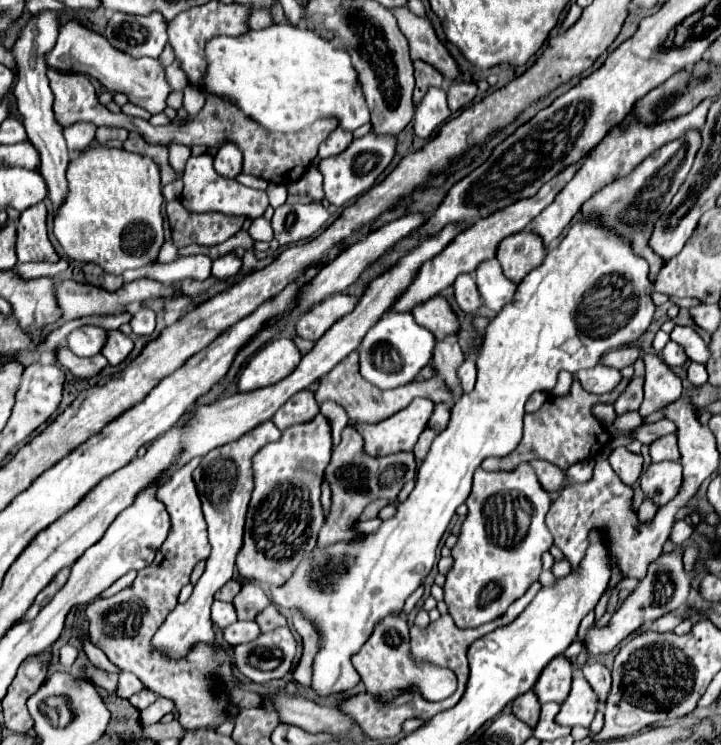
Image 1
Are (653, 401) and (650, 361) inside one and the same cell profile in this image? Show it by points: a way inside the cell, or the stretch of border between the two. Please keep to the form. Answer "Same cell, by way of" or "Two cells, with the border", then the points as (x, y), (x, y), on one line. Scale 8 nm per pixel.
Same cell, by way of (656, 386)

